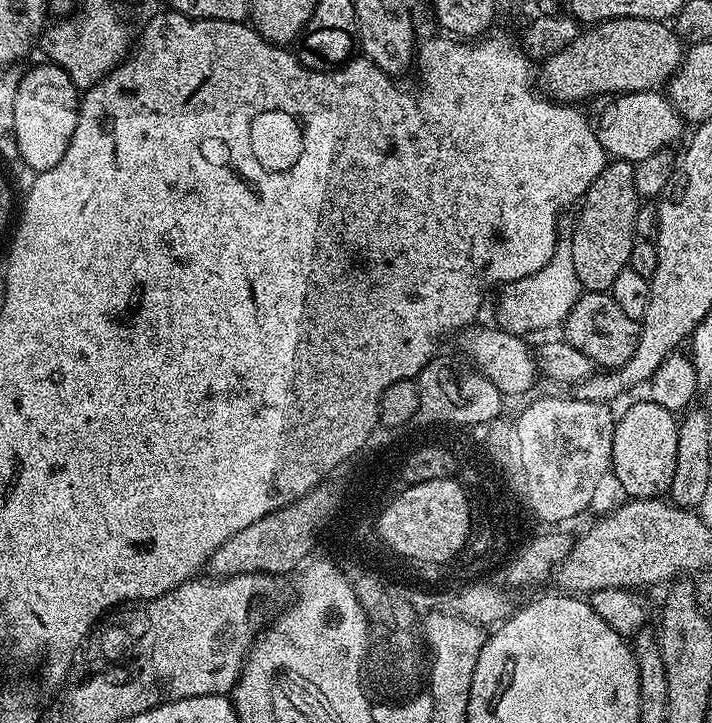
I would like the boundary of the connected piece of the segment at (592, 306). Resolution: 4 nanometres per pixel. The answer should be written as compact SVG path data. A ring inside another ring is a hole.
M581 291L578 302L574 302L570 314L564 319L562 336L570 346L574 346L574 350L582 350L582 354L586 354L593 365L611 370L630 362L634 346L638 346L640 324L622 314L608 292Z

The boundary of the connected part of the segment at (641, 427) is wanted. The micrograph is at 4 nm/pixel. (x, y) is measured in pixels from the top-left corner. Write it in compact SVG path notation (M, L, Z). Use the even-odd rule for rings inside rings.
M643 398L632 404L624 412L624 417L615 421L612 430L612 462L610 465L611 475L616 475L616 480L629 493L629 497L637 500L650 500L660 498L668 491L672 484L674 474L674 462L676 461L676 450L678 448L678 432L676 425L677 417L662 406L654 403L649 398Z

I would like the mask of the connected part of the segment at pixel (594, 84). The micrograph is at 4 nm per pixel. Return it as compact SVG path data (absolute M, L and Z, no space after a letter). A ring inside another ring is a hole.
M612 19L581 31L565 48L545 59L538 68L538 84L543 95L557 102L580 102L576 100L604 96L607 92L654 92L667 85L681 59L682 41L667 23Z

